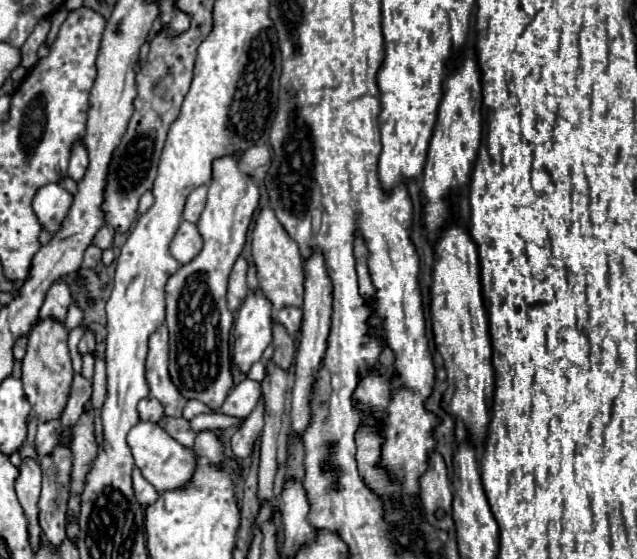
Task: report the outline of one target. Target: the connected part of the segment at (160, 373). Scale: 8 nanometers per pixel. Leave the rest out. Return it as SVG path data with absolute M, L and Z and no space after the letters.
M160 326L148 340L146 382L150 394L164 406L164 416L182 416L186 398L176 390L168 376L168 328Z

